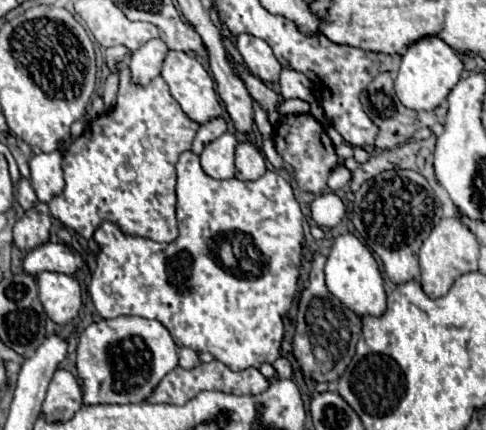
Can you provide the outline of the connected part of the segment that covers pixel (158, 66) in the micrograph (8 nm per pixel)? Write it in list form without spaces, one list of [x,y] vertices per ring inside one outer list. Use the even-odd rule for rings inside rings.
[[[152,38],[142,48],[138,48],[132,54],[130,70],[132,70],[132,82],[146,86],[152,78],[156,78],[162,70],[164,58],[170,52],[164,38]]]

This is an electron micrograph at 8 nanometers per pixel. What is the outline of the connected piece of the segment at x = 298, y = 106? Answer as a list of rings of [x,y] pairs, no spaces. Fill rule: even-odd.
[[[290,98],[290,100],[282,100],[276,106],[276,110],[282,116],[286,116],[286,114],[306,114],[308,112],[308,102],[298,100],[298,98]]]

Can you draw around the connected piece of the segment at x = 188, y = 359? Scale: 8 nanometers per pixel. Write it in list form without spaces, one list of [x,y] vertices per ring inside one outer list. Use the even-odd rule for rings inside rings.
[[[186,346],[178,348],[178,358],[180,358],[180,366],[182,368],[194,368],[194,366],[200,364],[198,354],[192,348],[186,348]]]

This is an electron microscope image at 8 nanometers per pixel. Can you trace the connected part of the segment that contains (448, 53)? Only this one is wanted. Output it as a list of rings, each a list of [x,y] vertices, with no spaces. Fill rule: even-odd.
[[[434,36],[422,38],[414,42],[408,48],[408,52],[402,56],[402,64],[394,80],[394,90],[398,94],[398,100],[412,110],[434,110],[446,100],[448,92],[458,84],[462,68],[464,66],[460,58],[450,46],[446,46],[446,42]]]

